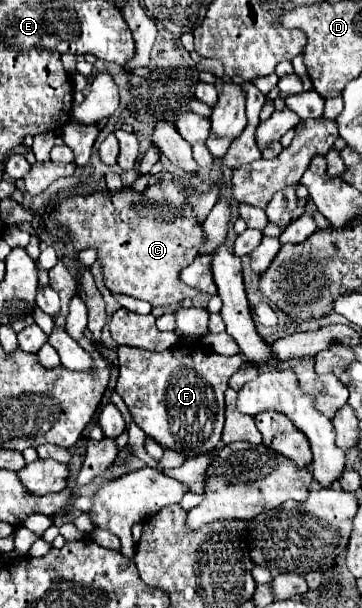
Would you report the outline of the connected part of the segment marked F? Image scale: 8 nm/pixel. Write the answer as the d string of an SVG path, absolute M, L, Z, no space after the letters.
M177 342L173 348L165 352L151 352L133 346L119 346L119 380L117 392L123 398L125 406L129 408L135 424L153 440L157 440L163 448L171 448L183 452L185 456L197 456L211 452L221 442L223 432L223 414L225 414L225 400L223 394L229 388L229 378L243 368L245 358L241 354L235 356L221 356L201 342Z

